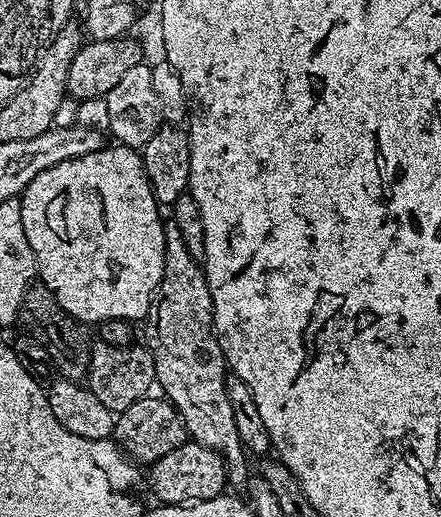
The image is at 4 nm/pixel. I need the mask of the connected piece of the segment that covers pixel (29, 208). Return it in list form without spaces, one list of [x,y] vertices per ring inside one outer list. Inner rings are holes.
[[[106,145],[102,151],[87,153],[87,157],[43,169],[25,186],[19,202],[23,233],[27,233],[27,245],[35,253],[40,282],[71,318],[82,325],[100,325],[112,319],[141,321],[148,316],[153,294],[163,277],[165,223],[145,176],[140,150]]]

